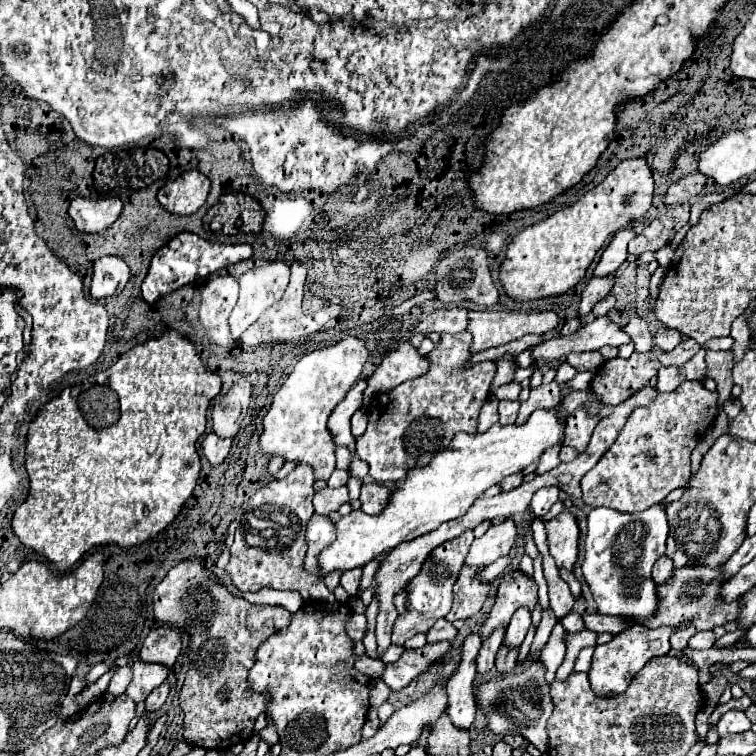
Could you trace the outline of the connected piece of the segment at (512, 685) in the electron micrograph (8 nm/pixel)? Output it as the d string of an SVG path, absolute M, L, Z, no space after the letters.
M531 660L523 670L511 676L497 676L479 684L479 700L487 706L489 728L495 734L523 734L543 754L547 752L547 720L553 710L549 688L545 688L545 666L539 660Z

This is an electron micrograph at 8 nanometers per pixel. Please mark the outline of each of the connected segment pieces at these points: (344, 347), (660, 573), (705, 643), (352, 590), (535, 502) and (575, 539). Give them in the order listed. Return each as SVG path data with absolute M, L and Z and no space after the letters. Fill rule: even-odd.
M347 336L337 344L319 346L303 354L293 366L297 374L287 376L263 418L263 434L259 438L261 452L283 456L285 462L309 464L315 470L315 480L327 480L335 470L335 442L327 428L327 420L335 406L359 380L367 356L369 350L357 336Z
M659 558L657 562L655 562L655 566L653 566L653 580L655 580L655 584L665 584L665 582L669 582L673 578L673 562L671 562L671 558Z
M709 630L709 632L697 632L691 640L689 640L689 648L691 650L705 650L705 648L711 648L715 642L715 634Z
M347 570L347 574L341 576L341 586L347 590L347 594L357 594L361 582L361 570Z
M549 486L549 488L541 488L535 492L533 500L531 500L531 510L535 516L543 516L557 500L559 500L559 488L557 486Z
M561 512L559 518L545 522L549 554L559 568L573 572L579 554L579 524L571 512Z

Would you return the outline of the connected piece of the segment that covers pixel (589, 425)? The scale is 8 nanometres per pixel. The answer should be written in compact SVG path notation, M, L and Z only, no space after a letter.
M583 408L575 410L575 414L567 420L567 434L565 434L565 446L571 446L579 452L587 450L587 442L591 440L593 428L601 416L589 416Z

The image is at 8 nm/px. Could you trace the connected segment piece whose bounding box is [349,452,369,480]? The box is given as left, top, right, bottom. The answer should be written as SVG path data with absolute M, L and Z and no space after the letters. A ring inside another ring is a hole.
M353 452L351 466L349 466L349 472L351 472L351 476L355 476L355 478L363 480L363 478L367 476L367 472L369 472L369 466L367 466L367 462L363 462L361 458L355 458L355 452Z

